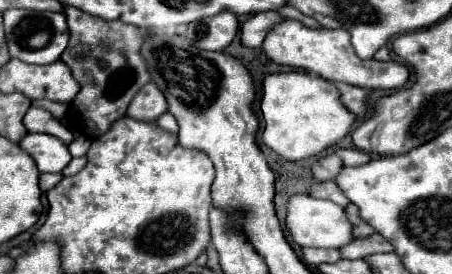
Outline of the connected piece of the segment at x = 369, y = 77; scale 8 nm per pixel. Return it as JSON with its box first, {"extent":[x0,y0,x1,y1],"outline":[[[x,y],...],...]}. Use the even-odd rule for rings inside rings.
{"extent":[263,20,409,90],"outline":[[[283,20],[267,32],[263,40],[263,50],[267,58],[275,64],[299,68],[331,82],[347,82],[353,86],[375,90],[399,90],[409,80],[409,70],[403,64],[361,60],[355,54],[349,40],[349,32],[345,28],[307,28],[297,20]]]}

